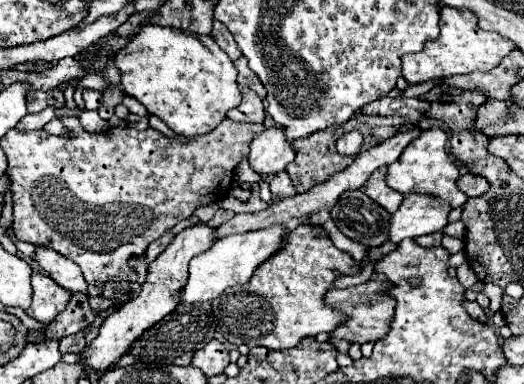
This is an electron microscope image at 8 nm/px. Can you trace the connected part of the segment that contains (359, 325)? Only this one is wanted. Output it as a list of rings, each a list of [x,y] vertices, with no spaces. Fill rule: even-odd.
[[[368,280],[366,284],[360,284],[360,286],[350,286],[344,290],[330,290],[324,302],[336,310],[342,310],[348,316],[348,320],[340,324],[340,328],[336,328],[334,336],[344,338],[348,342],[358,342],[358,344],[378,342],[380,338],[384,338],[384,334],[390,332],[390,324],[394,318],[394,306],[396,306],[396,300],[390,296],[392,286],[394,284],[390,282]]]

